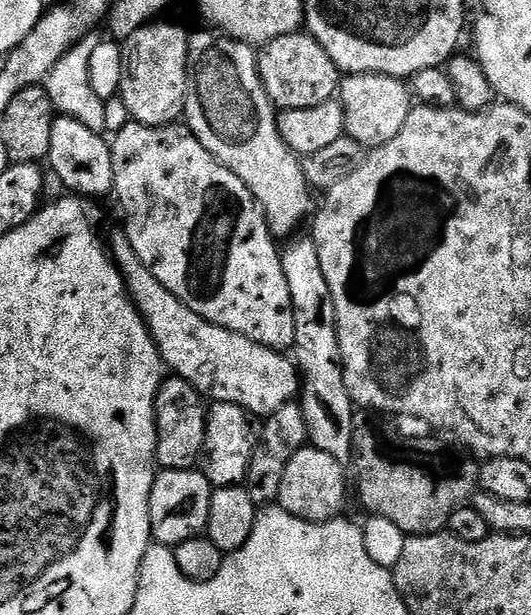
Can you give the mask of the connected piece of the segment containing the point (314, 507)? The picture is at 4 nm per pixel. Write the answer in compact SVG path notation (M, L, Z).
M306 447L295 451L287 471L283 471L283 483L279 483L279 495L276 504L283 511L311 523L336 521L342 516L345 496L351 493L351 485L345 482L346 466L341 465L327 451Z

